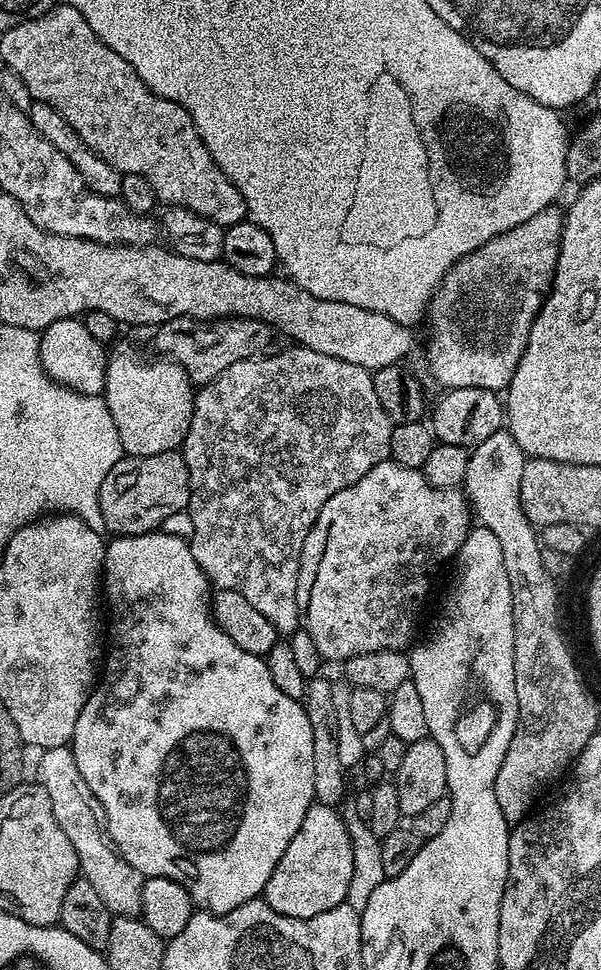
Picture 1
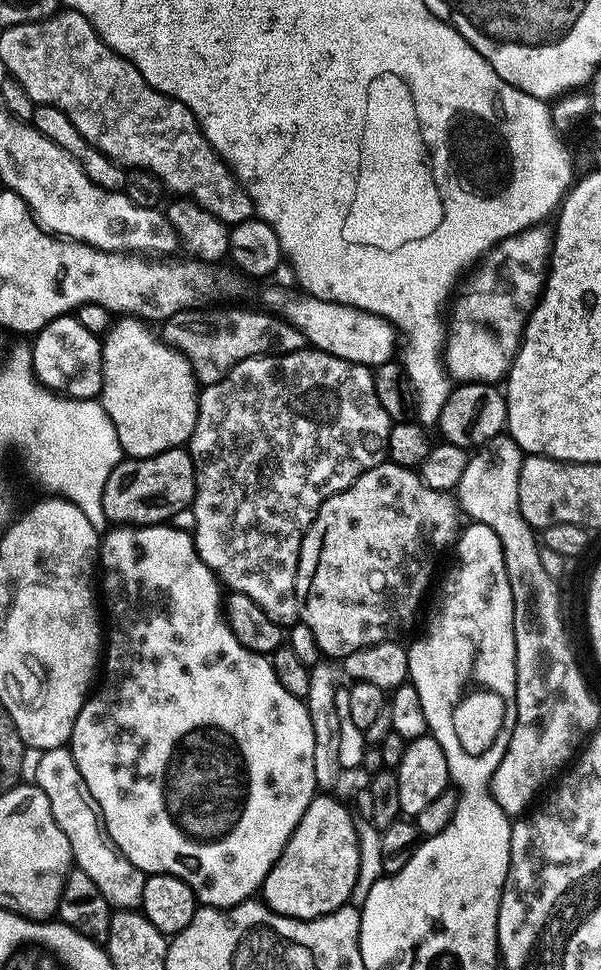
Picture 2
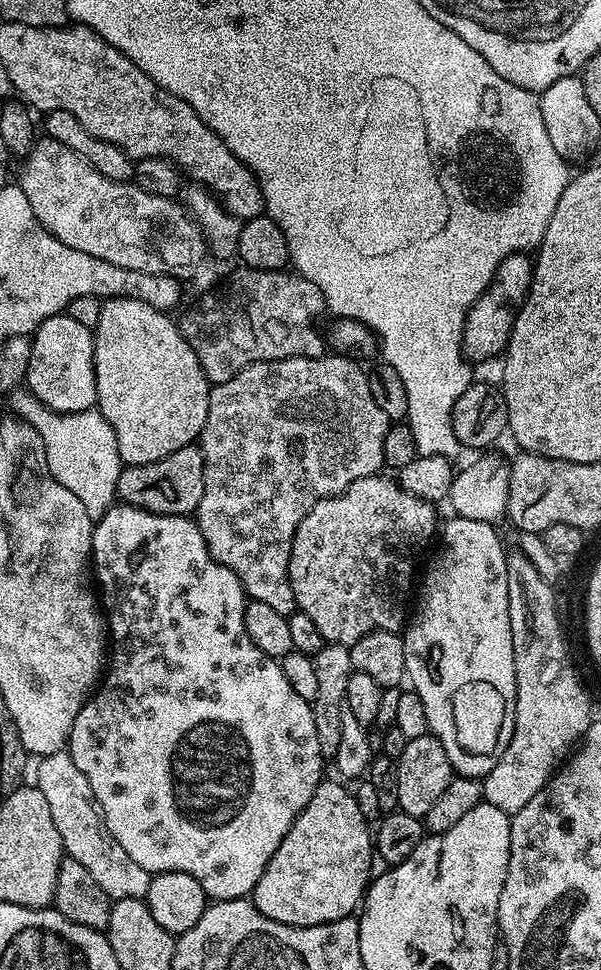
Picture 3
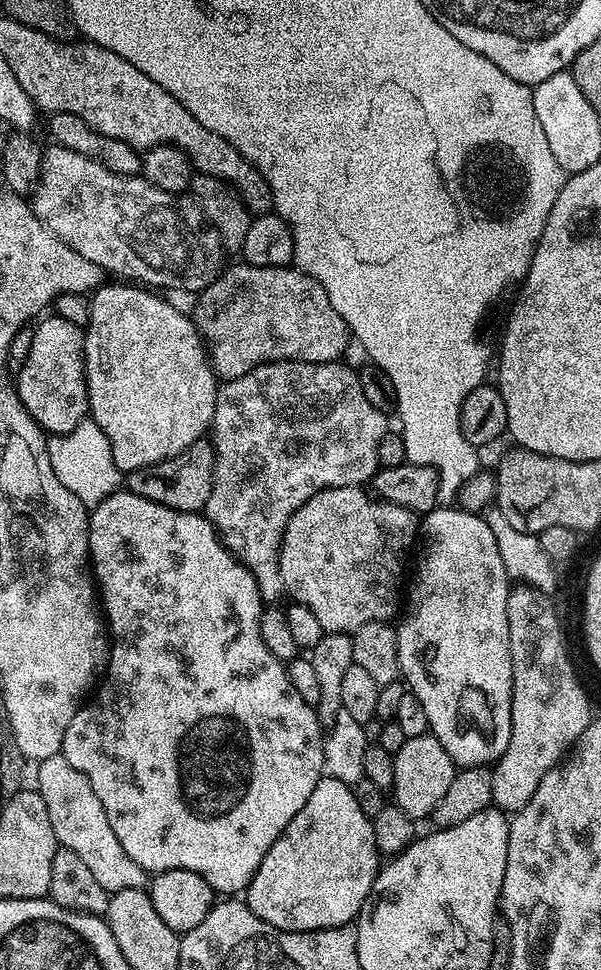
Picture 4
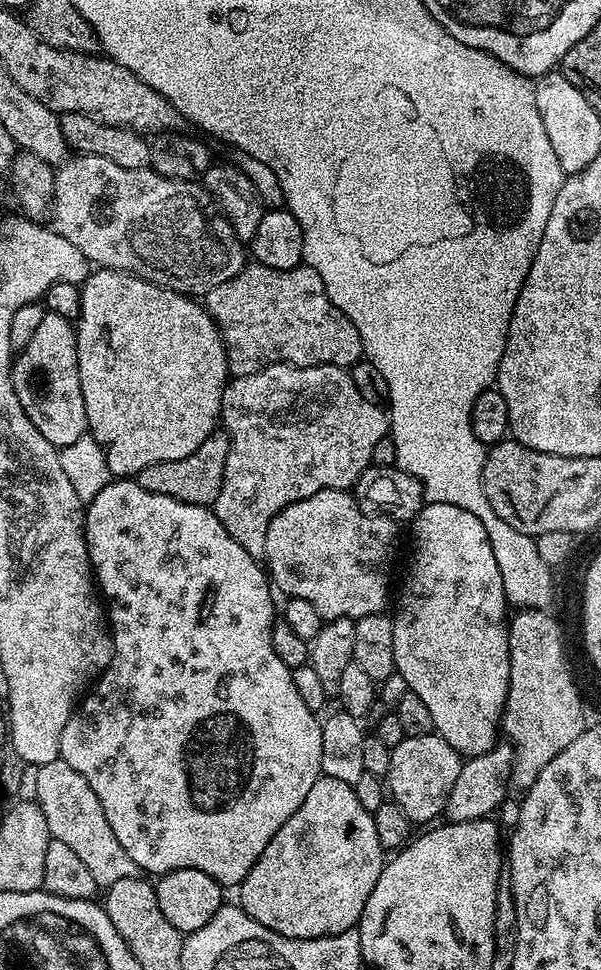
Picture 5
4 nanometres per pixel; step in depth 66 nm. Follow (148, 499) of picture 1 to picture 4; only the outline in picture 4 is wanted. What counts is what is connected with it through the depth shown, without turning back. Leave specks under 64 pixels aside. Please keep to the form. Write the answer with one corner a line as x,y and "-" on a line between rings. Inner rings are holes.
205,438
194,442
194,446
182,450
182,454
174,458
166,458
162,462
154,462
150,466
142,466
127,473
126,488
127,491
138,494
150,502
158,502
170,510
203,513
210,498
215,461
216,452
212,448
211,439

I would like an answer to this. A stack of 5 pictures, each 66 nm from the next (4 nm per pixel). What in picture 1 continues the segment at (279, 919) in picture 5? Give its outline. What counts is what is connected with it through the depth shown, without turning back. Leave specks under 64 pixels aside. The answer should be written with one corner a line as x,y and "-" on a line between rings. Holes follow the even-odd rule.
314,802
310,805
306,810
306,818
302,818
302,826
298,826
298,834
290,838
282,858
278,858
278,866
274,866
274,874
270,874
262,893
264,903
278,914
305,920
314,918
349,899
352,875
356,872
356,852
352,849
352,836
348,833
343,818
336,811
331,804

